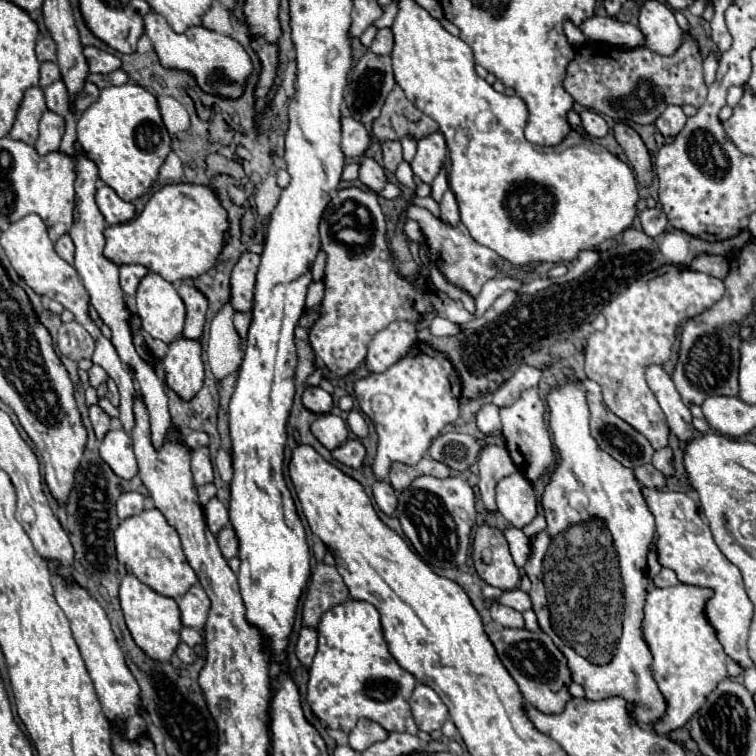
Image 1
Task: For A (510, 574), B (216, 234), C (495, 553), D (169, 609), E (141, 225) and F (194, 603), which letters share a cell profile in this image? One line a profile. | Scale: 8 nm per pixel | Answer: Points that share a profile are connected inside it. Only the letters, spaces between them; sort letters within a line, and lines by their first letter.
A C
B E
D
F

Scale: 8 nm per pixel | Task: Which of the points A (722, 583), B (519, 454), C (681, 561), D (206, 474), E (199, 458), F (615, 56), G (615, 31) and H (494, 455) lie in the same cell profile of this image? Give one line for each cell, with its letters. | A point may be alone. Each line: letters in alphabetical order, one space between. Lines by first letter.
A C
B
D E
F
G
H

